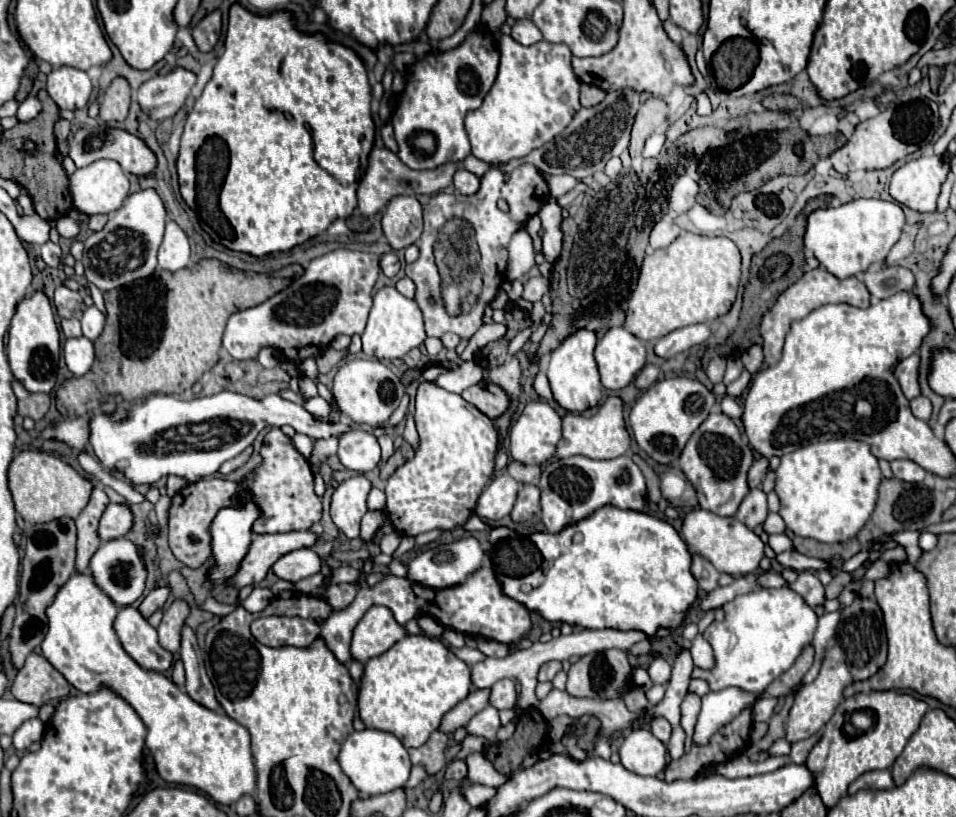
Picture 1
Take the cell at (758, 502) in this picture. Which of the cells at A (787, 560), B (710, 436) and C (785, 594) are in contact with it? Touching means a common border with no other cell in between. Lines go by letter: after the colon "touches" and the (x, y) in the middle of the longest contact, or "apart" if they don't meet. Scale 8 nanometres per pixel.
A: apart
B: touches (741, 502)
C: apart

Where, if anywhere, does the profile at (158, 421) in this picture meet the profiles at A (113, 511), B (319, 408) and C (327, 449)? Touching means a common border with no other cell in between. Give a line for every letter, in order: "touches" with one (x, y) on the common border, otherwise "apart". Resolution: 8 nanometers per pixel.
A: apart
B: touches (310, 412)
C: touches (326, 438)

